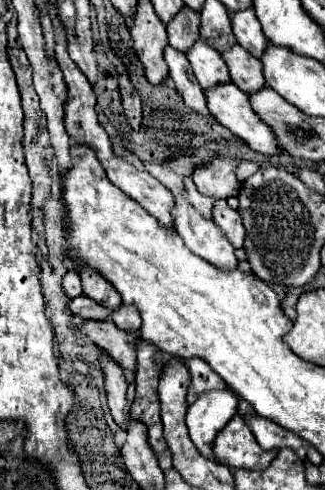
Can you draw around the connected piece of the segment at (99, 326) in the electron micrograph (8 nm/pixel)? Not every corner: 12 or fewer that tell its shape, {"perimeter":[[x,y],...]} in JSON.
{"perimeter":[[82,321],[78,331],[122,369],[136,369],[134,341],[108,321]]}

